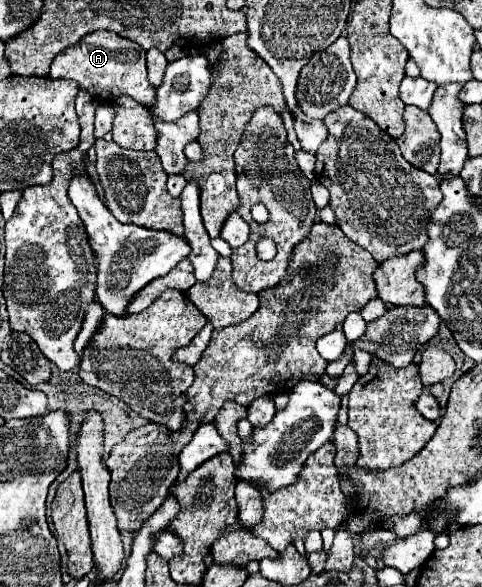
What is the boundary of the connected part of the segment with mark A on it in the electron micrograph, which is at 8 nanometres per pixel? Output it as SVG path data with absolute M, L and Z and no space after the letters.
M97 30L81 38L79 44L59 52L51 64L51 78L67 78L77 82L77 86L89 92L95 100L103 104L117 102L119 96L129 96L147 108L155 100L155 88L147 80L147 66L145 66L145 50L127 38L121 38L109 30Z

